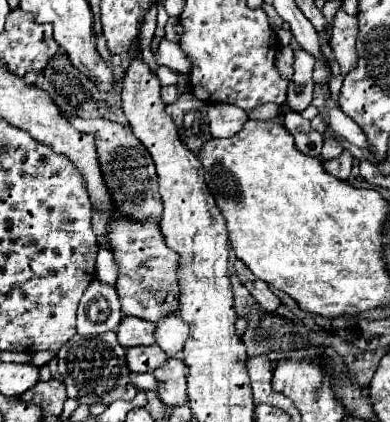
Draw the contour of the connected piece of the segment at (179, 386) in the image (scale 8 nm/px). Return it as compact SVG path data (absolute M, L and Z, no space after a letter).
M169 358L165 366L153 372L159 384L157 396L161 398L163 404L181 406L187 402L187 374L185 372L187 372L185 364L177 358Z

